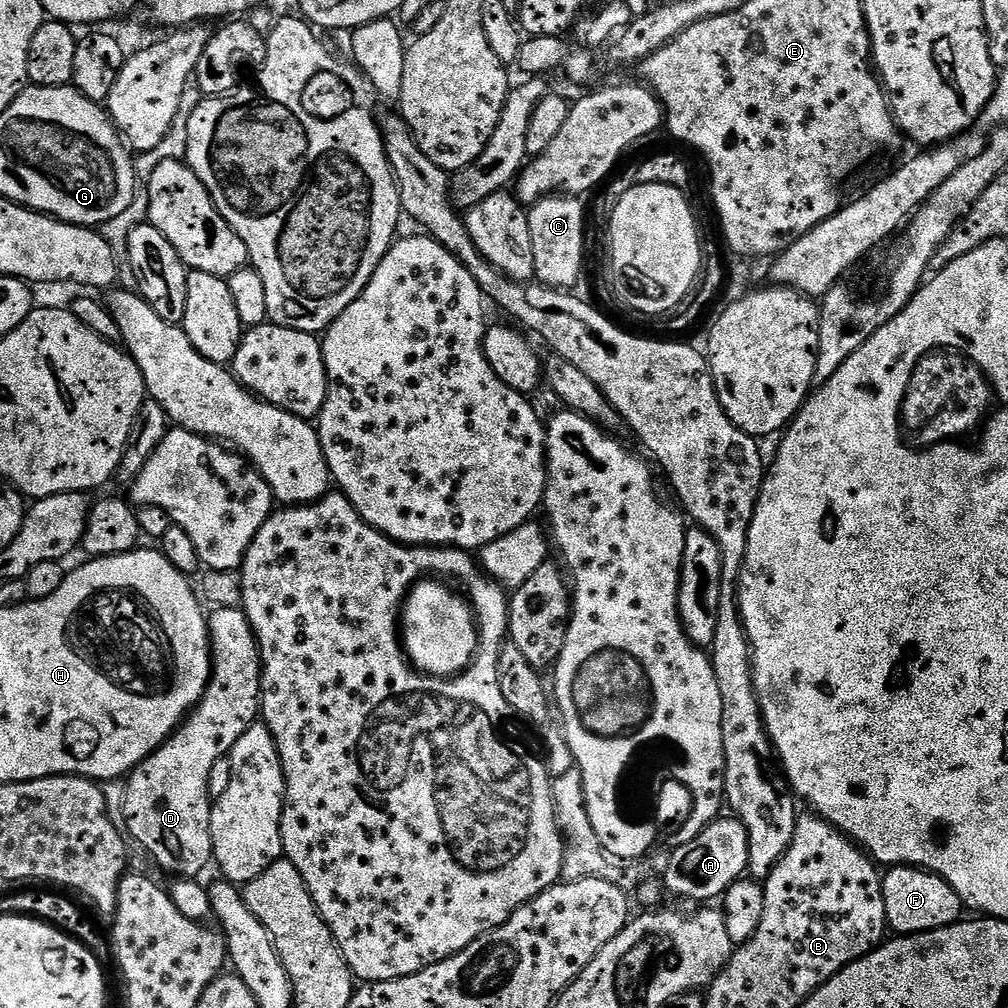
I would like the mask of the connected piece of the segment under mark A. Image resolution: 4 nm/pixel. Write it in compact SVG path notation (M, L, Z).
M721 818L705 826L689 844L680 844L669 854L663 887L684 900L719 901L731 884L747 873L749 856L746 828L742 822L735 818Z

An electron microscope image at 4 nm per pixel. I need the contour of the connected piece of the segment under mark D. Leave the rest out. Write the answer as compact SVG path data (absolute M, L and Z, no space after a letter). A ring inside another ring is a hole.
M217 607L215 611L208 616L208 638L212 654L212 677L208 679L208 689L204 691L204 697L202 697L199 704L184 717L180 727L169 736L167 742L164 743L157 752L151 752L139 766L133 768L126 780L124 827L127 835L131 837L133 841L136 839L136 844L139 845L139 847L145 848L152 857L155 867L159 869L161 873L169 872L172 878L199 877L199 872L202 871L207 864L211 865L213 863L214 857L212 855L212 831L210 830L210 822L212 821L212 805L214 800L213 797L208 795L210 770L214 770L214 762L225 759L225 757L231 753L234 742L238 742L238 738L242 738L242 734L246 734L246 730L250 730L250 726L257 723L258 717L260 716L260 647L256 645L256 635L252 633L252 627L246 618L246 614L239 607Z

